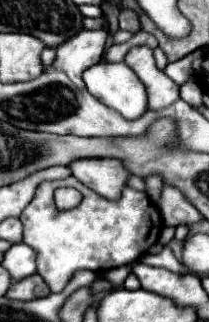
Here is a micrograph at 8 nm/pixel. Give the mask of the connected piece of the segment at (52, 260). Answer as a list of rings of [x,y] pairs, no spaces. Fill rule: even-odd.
[[[76,177],[40,183],[20,221],[24,221],[24,243],[36,251],[36,273],[54,293],[62,291],[74,271],[108,271],[138,261],[158,241],[164,227],[158,207],[144,191],[124,187],[120,199],[110,201],[106,197],[98,197],[98,193],[82,185]],[[58,187],[78,189],[82,193],[80,205],[70,211],[56,209],[54,191]]]

